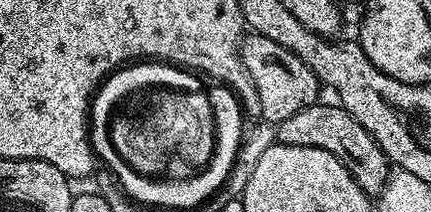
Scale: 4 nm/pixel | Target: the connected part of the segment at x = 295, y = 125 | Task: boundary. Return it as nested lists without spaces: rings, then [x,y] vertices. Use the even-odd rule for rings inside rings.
[[[315,104],[300,108],[296,116],[288,116],[288,120],[277,123],[276,138],[284,146],[303,146],[304,148],[324,148],[324,152],[332,152],[352,172],[356,184],[360,184],[363,192],[371,196],[382,193],[386,180],[392,173],[391,163],[376,140],[359,122],[340,104],[322,106]]]

